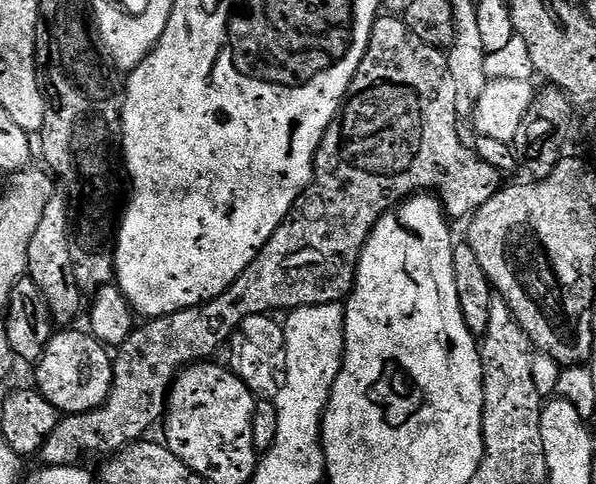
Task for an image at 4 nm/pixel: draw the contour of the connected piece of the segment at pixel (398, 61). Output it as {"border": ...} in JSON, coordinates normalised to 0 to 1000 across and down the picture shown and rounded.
{"border":[[[638,33],[631,37],[626,50],[626,66],[622,81],[616,91],[616,105],[592,157],[586,182],[582,184],[584,200],[574,213],[572,225],[555,252],[554,260],[542,271],[542,287],[535,298],[535,310],[529,316],[525,333],[525,374],[518,390],[510,399],[507,409],[495,417],[495,428],[482,440],[482,457],[473,459],[465,471],[465,479],[458,479],[458,488],[446,504],[435,514],[435,525],[424,537],[424,545],[418,545],[418,554],[411,554],[411,562],[404,562],[404,570],[398,570],[398,579],[391,579],[391,587],[384,597],[362,616],[354,616],[347,624],[336,624],[334,630],[324,636],[310,636],[304,645],[290,645],[279,649],[268,657],[255,657],[242,663],[240,674],[228,671],[221,680],[220,690],[200,713],[191,725],[190,746],[186,748],[186,816],[169,833],[163,845],[151,847],[141,855],[116,855],[99,866],[99,880],[89,884],[89,893],[79,905],[79,913],[72,919],[69,932],[69,955],[76,963],[124,963],[138,957],[139,944],[153,946],[158,938],[173,938],[171,942],[185,942],[198,938],[221,913],[232,913],[242,903],[240,897],[260,870],[265,874],[270,864],[270,845],[275,841],[277,824],[287,804],[289,789],[294,787],[295,773],[304,764],[312,764],[322,752],[332,752],[356,738],[354,729],[366,719],[367,713],[379,709],[388,692],[394,688],[406,667],[408,657],[424,655],[431,651],[453,651],[458,640],[475,640],[473,645],[487,645],[502,632],[530,632],[532,628],[552,628],[554,624],[574,626],[577,618],[589,605],[589,593],[596,579],[596,548],[602,543],[602,523],[609,517],[609,508],[616,494],[622,490],[622,473],[636,461],[638,450],[649,440],[651,434],[661,434],[664,426],[674,421],[680,411],[688,409],[691,401],[705,397],[733,397],[733,407],[747,428],[747,442],[752,452],[762,450],[782,452],[785,446],[797,440],[807,430],[807,421],[814,421],[814,413],[827,413],[827,405],[841,388],[841,355],[827,345],[819,343],[805,331],[802,320],[777,304],[777,293],[770,287],[768,260],[773,258],[773,246],[762,231],[760,190],[757,190],[757,174],[752,165],[748,147],[748,114],[745,105],[733,95],[713,91],[713,83],[698,76],[695,68],[683,56],[681,43],[669,33]]]}

